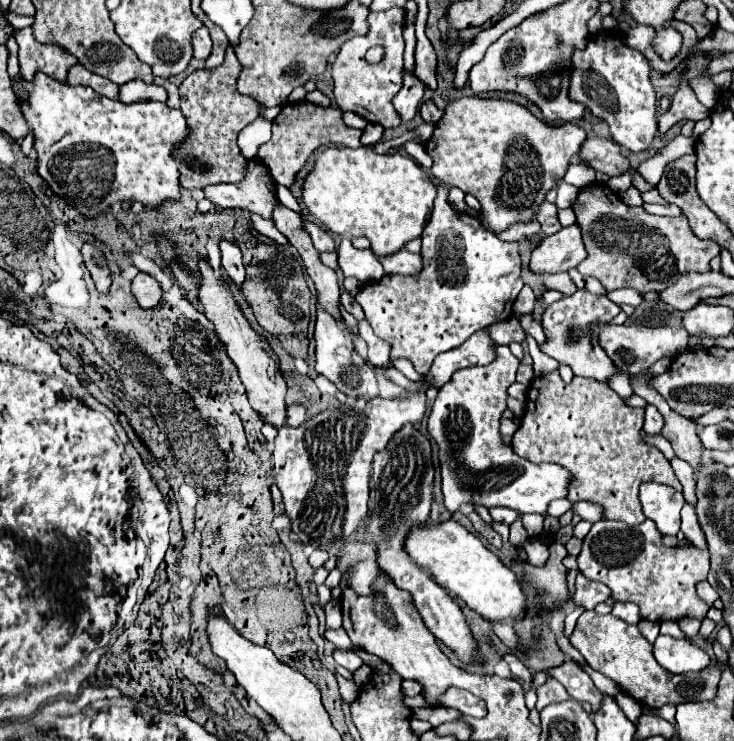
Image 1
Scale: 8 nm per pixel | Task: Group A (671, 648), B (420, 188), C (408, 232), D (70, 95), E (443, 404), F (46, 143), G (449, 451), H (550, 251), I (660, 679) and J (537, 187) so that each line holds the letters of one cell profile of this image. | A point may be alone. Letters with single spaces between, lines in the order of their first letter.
A
B C
D F
E G
H
I
J

